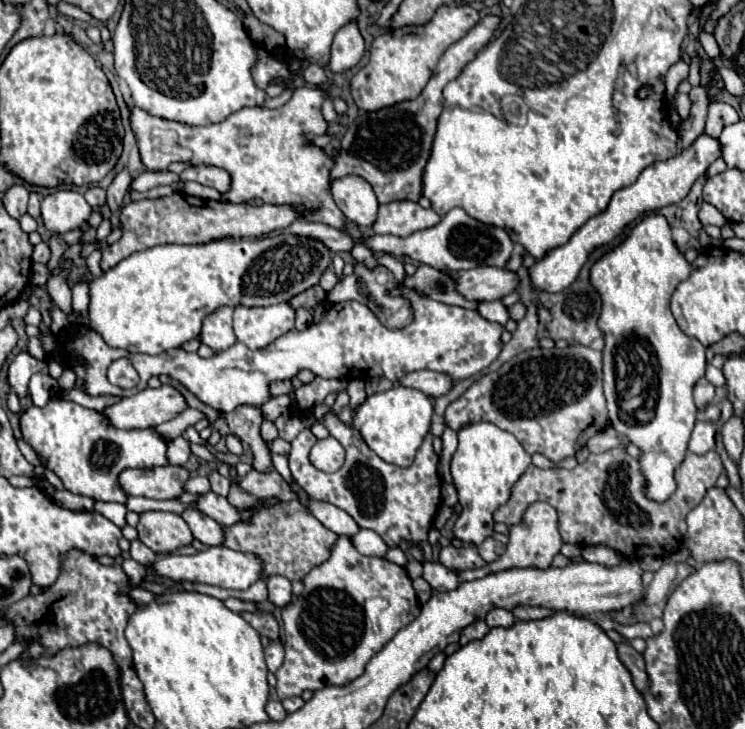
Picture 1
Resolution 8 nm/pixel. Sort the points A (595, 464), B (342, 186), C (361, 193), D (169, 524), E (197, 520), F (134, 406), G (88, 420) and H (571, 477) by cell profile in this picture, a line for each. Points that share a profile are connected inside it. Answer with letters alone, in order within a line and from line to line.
A H
B C
D
E
F
G

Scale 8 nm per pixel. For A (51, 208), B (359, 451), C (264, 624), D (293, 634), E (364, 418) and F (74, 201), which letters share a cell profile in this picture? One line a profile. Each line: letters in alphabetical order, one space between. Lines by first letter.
A F
B
C
D
E

